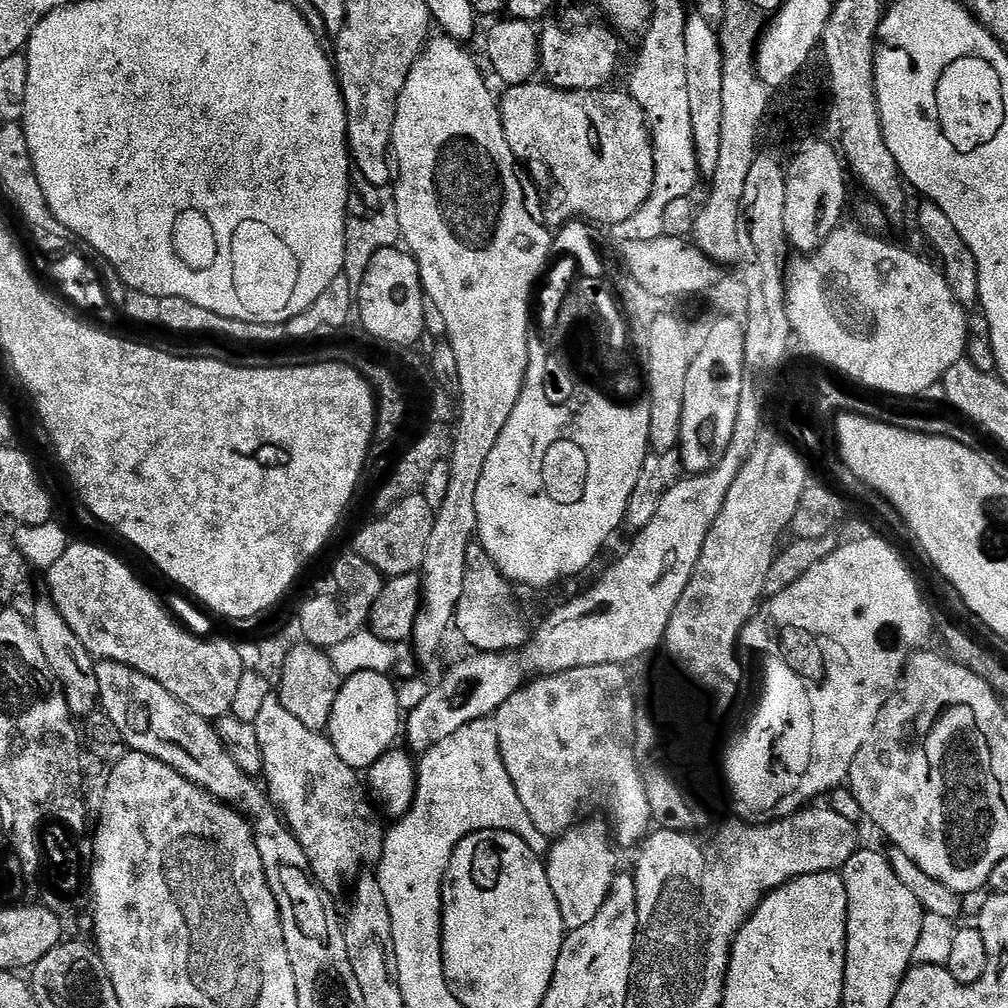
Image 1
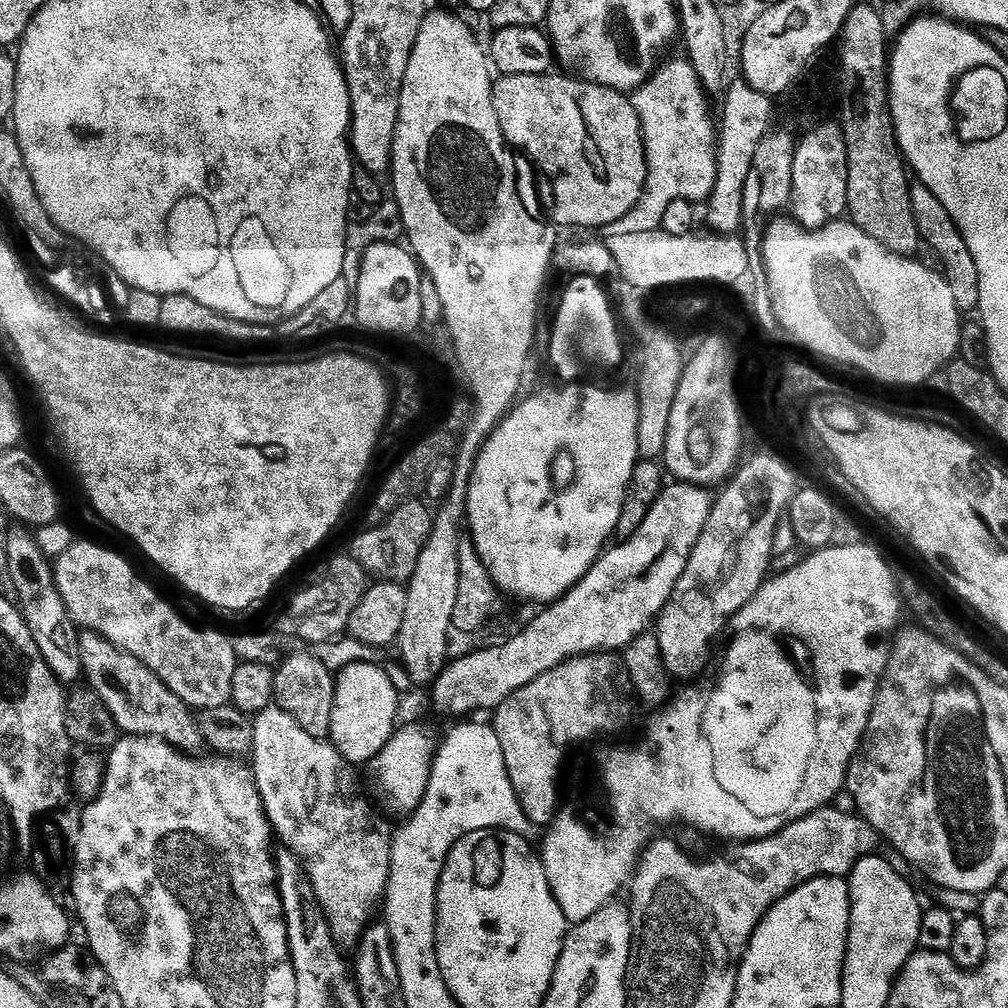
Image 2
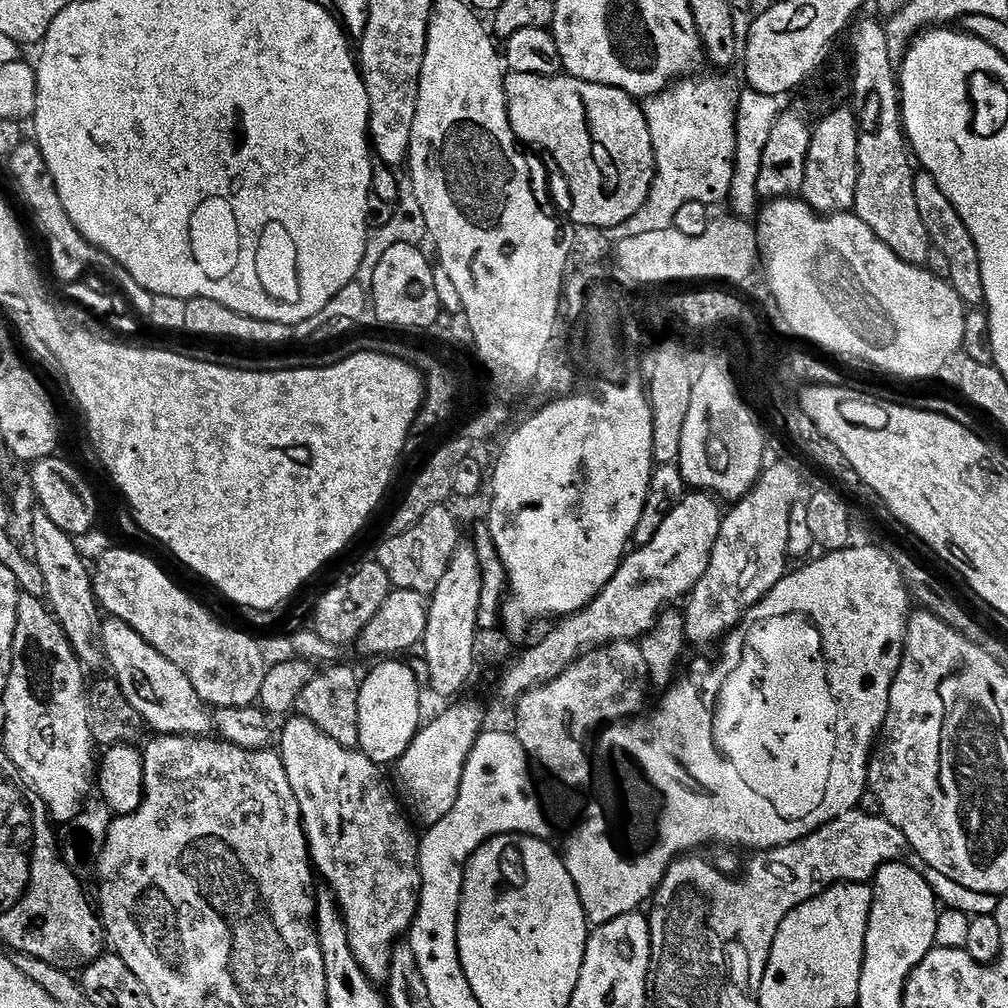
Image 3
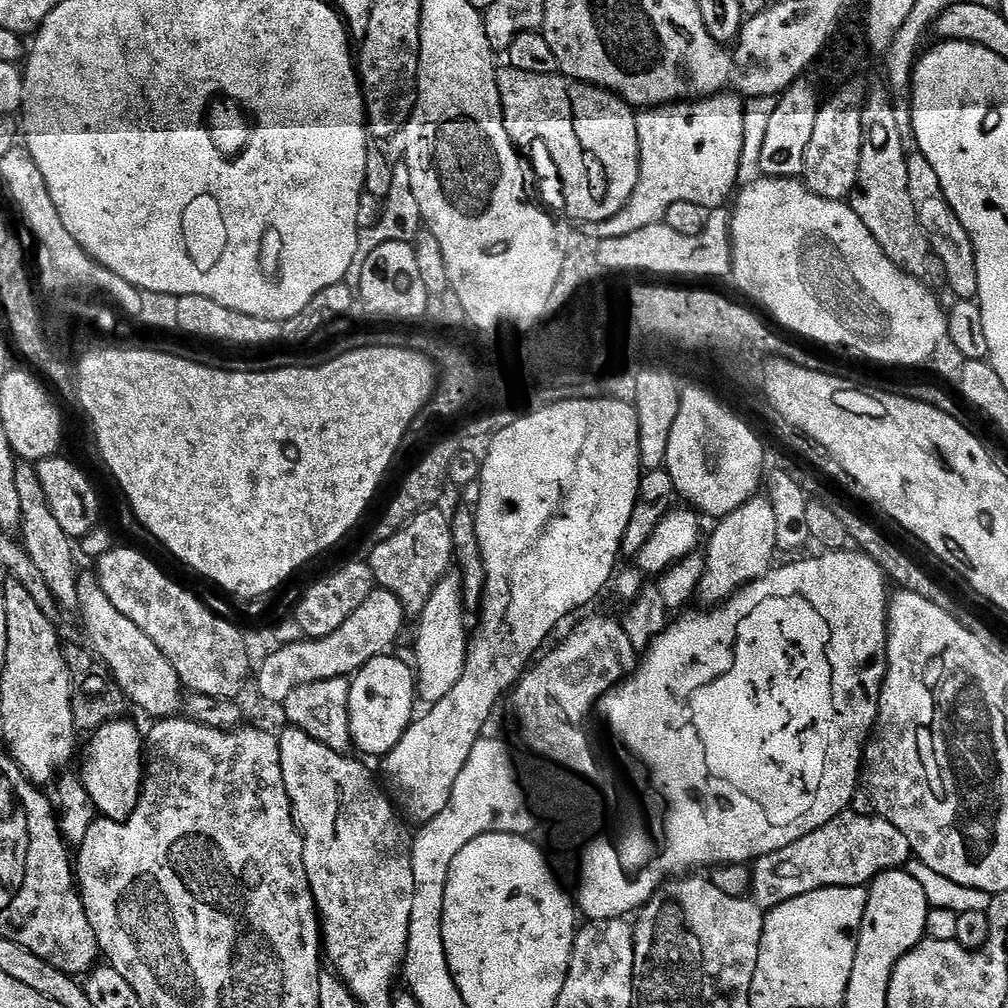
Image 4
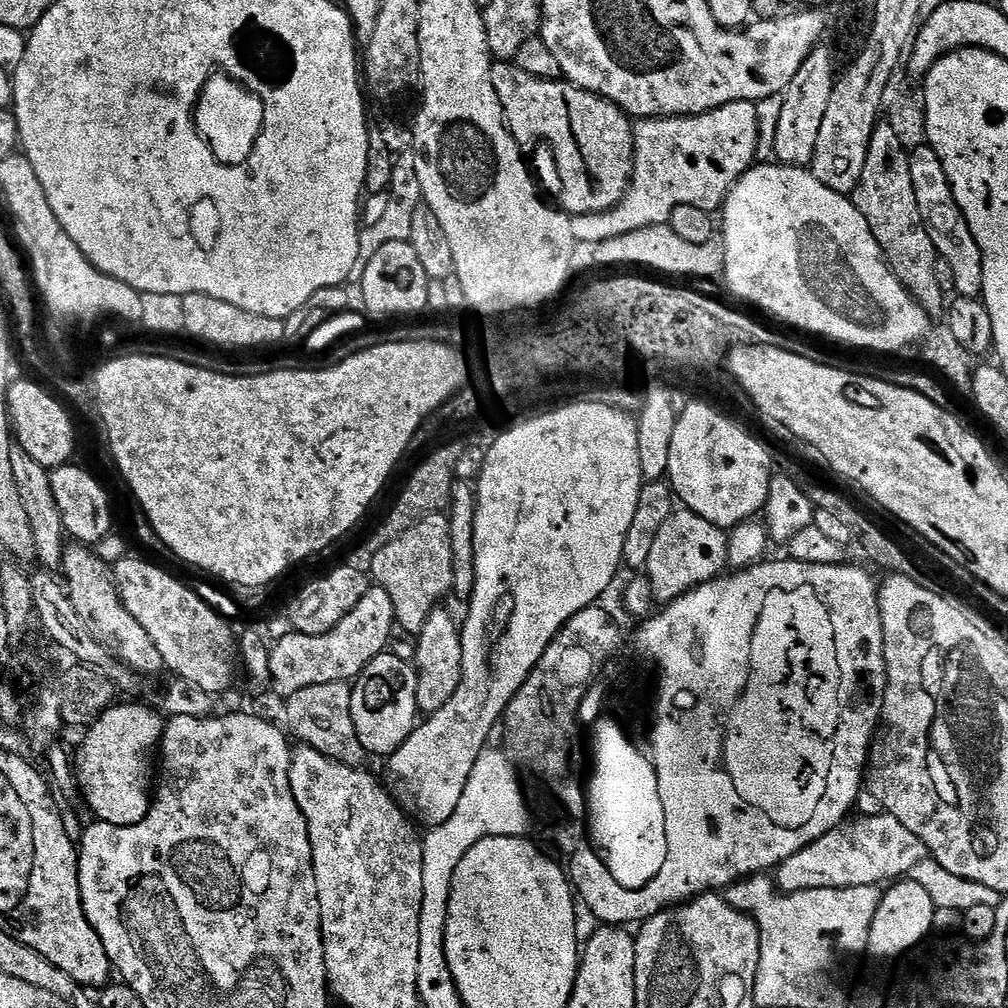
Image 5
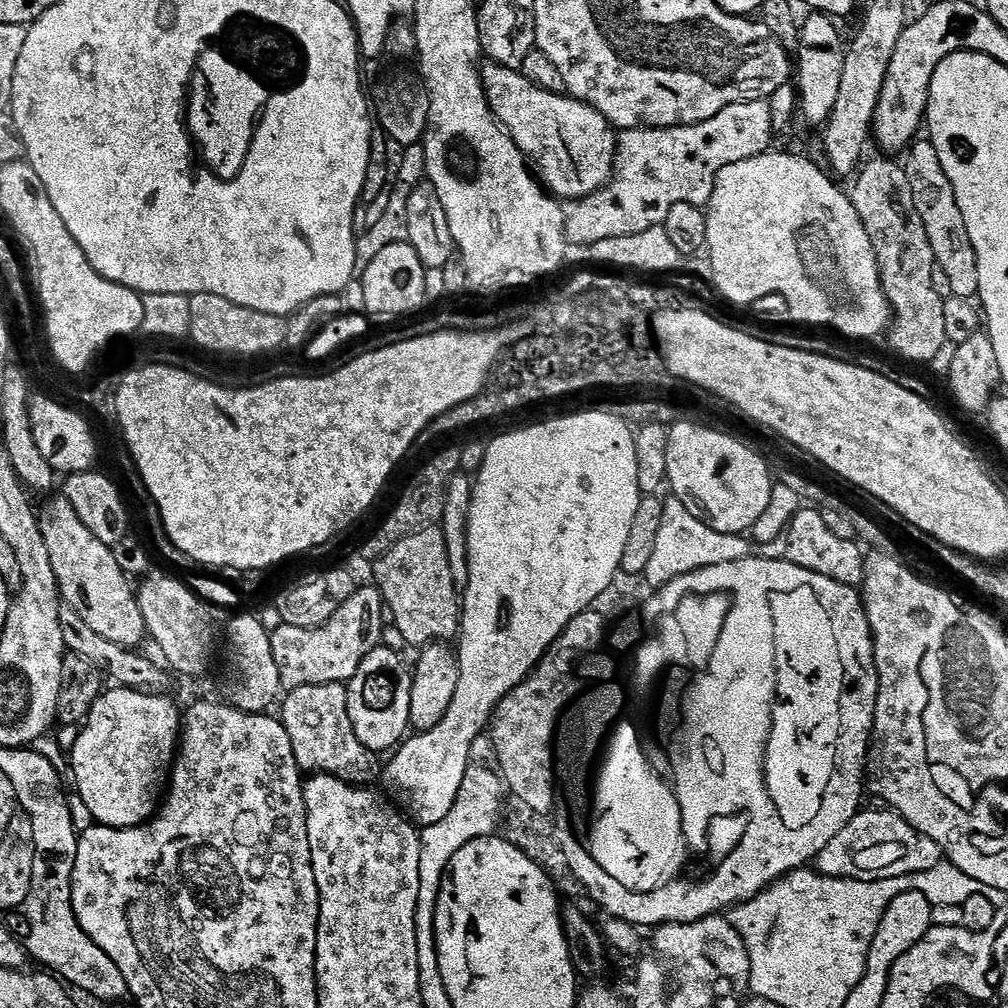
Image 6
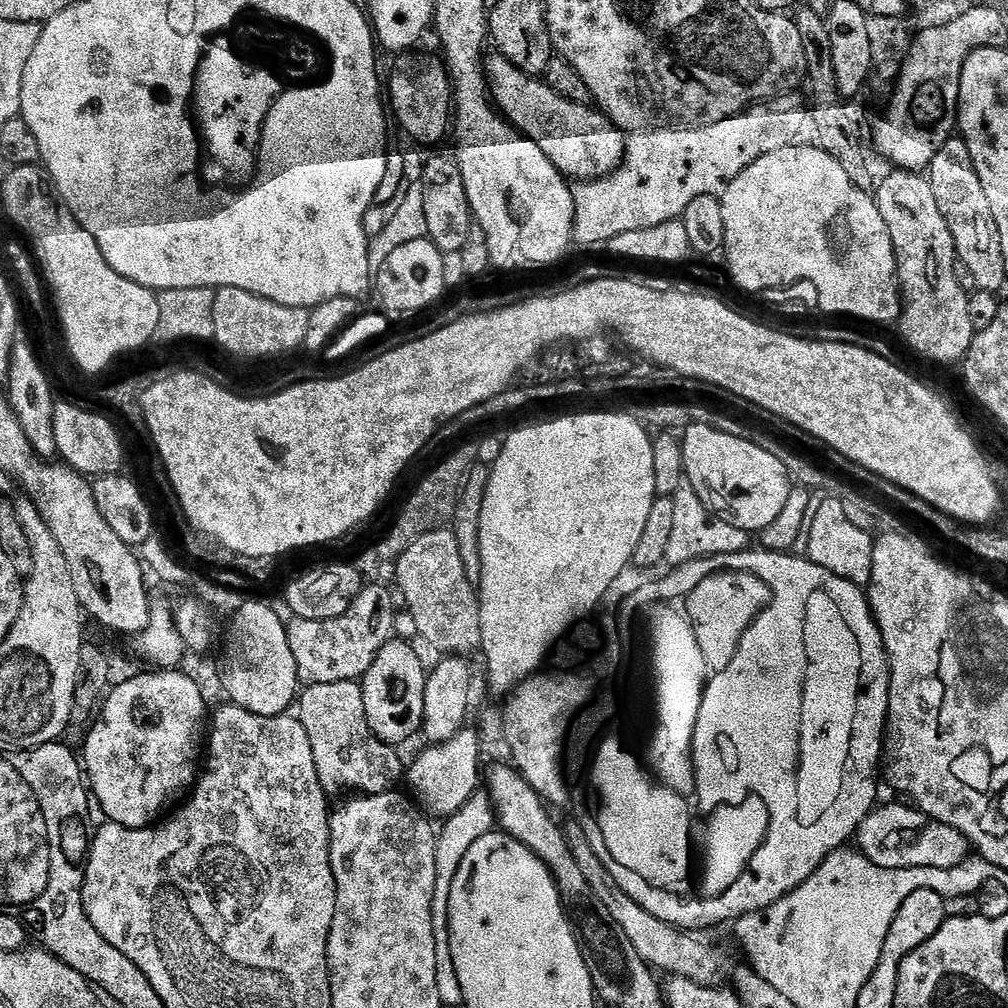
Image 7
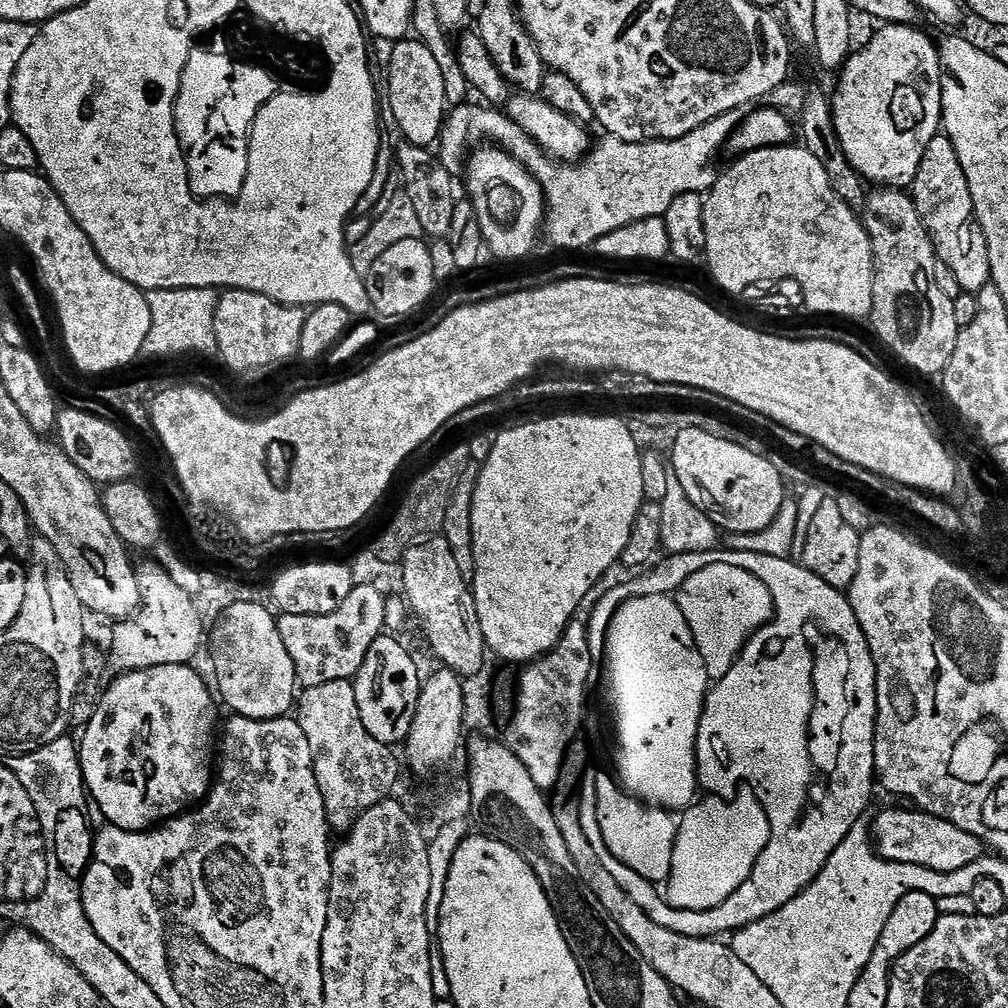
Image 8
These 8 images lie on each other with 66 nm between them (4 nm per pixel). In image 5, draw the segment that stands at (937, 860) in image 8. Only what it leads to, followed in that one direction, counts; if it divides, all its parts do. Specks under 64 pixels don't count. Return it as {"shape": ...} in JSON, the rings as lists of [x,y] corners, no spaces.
{"shape":[[[887,814],[880,816],[864,816],[849,826],[841,827],[835,832],[828,832],[810,846],[803,848],[798,854],[791,856],[775,869],[774,883],[781,893],[801,892],[810,888],[849,888],[850,886],[883,885],[883,880],[896,882],[912,874],[915,868],[929,855],[925,844],[898,818]]]}

